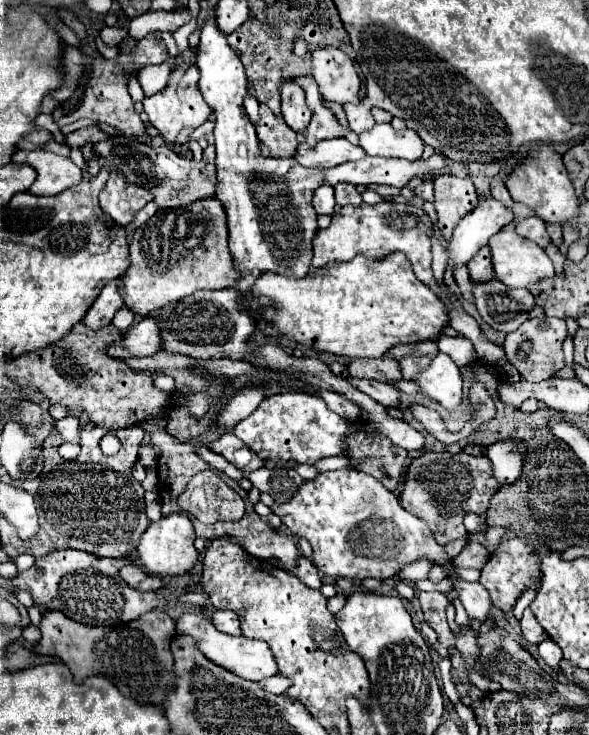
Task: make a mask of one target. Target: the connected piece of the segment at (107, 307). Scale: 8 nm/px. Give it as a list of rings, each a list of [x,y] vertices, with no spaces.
[[[115,278],[115,280],[111,280],[111,282],[101,290],[101,294],[97,296],[97,300],[95,300],[93,306],[89,308],[87,316],[83,318],[83,322],[85,322],[89,328],[99,330],[99,328],[107,326],[107,324],[113,320],[115,312],[117,312],[119,308],[123,308],[123,298],[119,296],[119,284],[121,284],[121,278]]]

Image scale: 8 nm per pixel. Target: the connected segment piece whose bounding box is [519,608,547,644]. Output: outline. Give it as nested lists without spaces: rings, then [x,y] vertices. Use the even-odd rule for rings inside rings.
[[[525,608],[523,612],[523,618],[519,620],[521,624],[521,632],[523,632],[523,638],[531,644],[539,644],[541,640],[547,640],[547,634],[543,632],[543,628],[539,626],[539,622],[535,620],[531,608]]]

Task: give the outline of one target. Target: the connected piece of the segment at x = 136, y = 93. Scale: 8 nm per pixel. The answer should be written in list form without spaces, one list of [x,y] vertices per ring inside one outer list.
[[[129,76],[128,91],[134,103],[142,102],[145,97],[138,79],[134,76]]]

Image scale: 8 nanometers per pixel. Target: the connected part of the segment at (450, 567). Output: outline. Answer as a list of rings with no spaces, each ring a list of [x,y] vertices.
[[[341,468],[323,472],[317,478],[307,480],[291,502],[275,502],[271,510],[295,536],[309,540],[313,548],[313,564],[327,576],[349,580],[385,580],[395,576],[403,566],[419,558],[427,558],[435,566],[443,568],[449,578],[453,578],[453,590],[459,594],[459,600],[471,618],[483,622],[491,616],[489,592],[479,582],[455,578],[457,564],[435,540],[431,528],[427,528],[419,516],[403,510],[391,490],[361,470]]]

